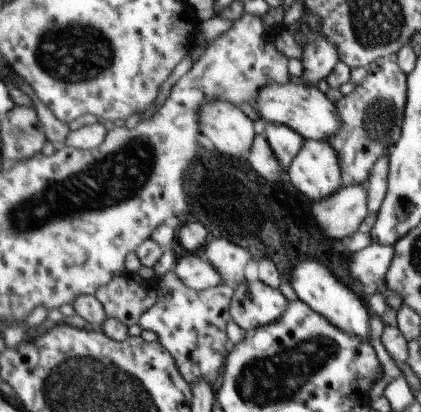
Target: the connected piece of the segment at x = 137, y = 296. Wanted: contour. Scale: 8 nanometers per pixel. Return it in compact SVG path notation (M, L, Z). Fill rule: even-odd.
M125 272L112 283L99 288L95 296L105 306L108 317L117 318L128 327L139 325L141 316L157 304L158 280L147 281Z

